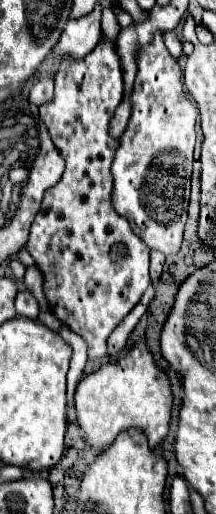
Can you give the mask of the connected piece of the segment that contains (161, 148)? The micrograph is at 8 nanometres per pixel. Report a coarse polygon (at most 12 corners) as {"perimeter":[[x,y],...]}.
{"perimeter":[[159,32],[139,52],[111,204],[175,256],[197,108]]}

